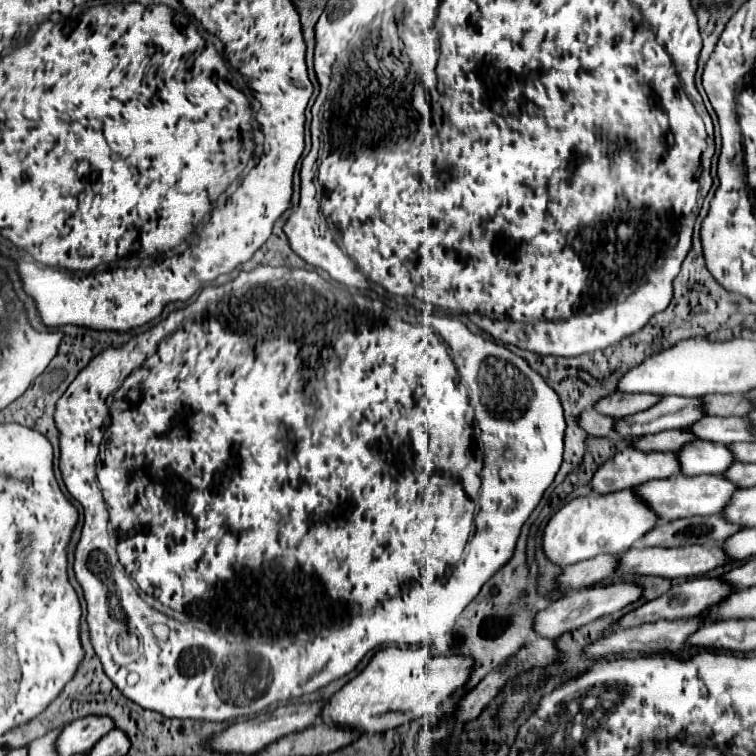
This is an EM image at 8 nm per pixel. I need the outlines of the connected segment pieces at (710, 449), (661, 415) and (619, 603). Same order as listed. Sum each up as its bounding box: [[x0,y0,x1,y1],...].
[[679,439,735,475],[615,397,705,437],[535,581,643,639]]

